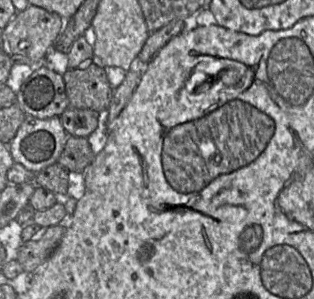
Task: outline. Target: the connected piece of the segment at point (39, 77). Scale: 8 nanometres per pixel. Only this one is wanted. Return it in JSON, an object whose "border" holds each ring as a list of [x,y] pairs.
{"border":[[[46,66],[34,70],[16,93],[16,102],[25,114],[36,118],[45,119],[60,116],[69,106],[63,76]]]}

